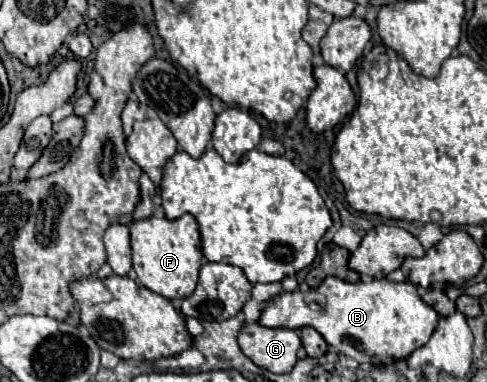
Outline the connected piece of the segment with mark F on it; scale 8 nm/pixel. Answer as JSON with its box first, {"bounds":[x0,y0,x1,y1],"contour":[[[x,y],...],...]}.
{"bounds":[130,214,204,300],"contour":[[[184,214],[178,220],[152,216],[148,220],[134,222],[130,226],[130,240],[134,272],[142,286],[160,296],[166,296],[168,300],[186,298],[194,292],[198,284],[198,270],[202,266],[204,256],[200,250],[198,222],[190,214]]]}

